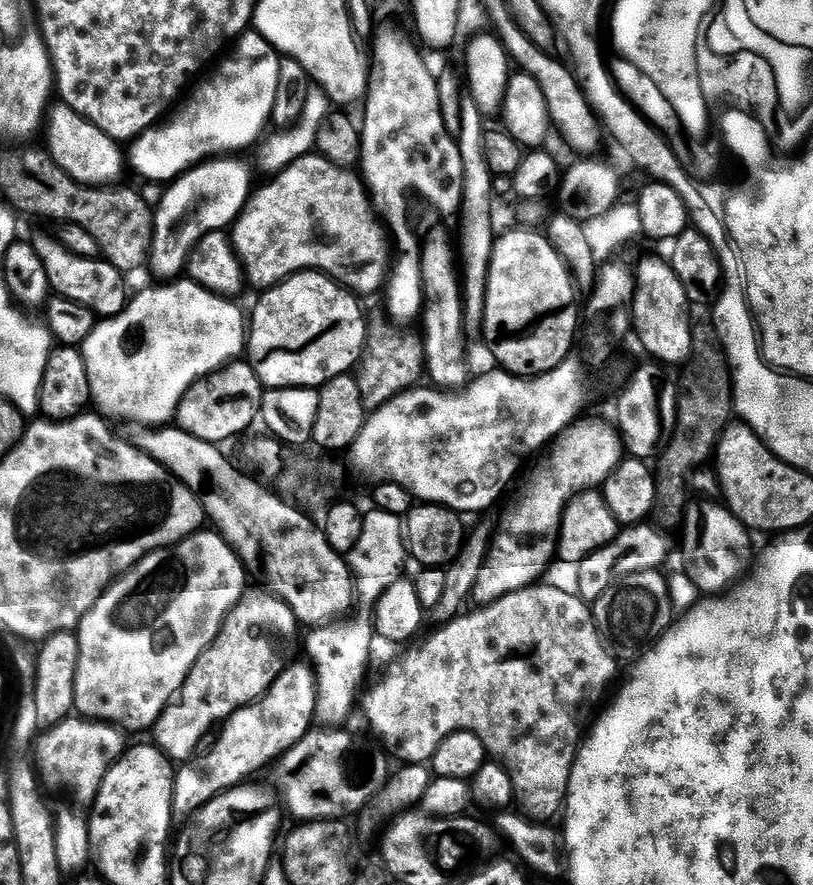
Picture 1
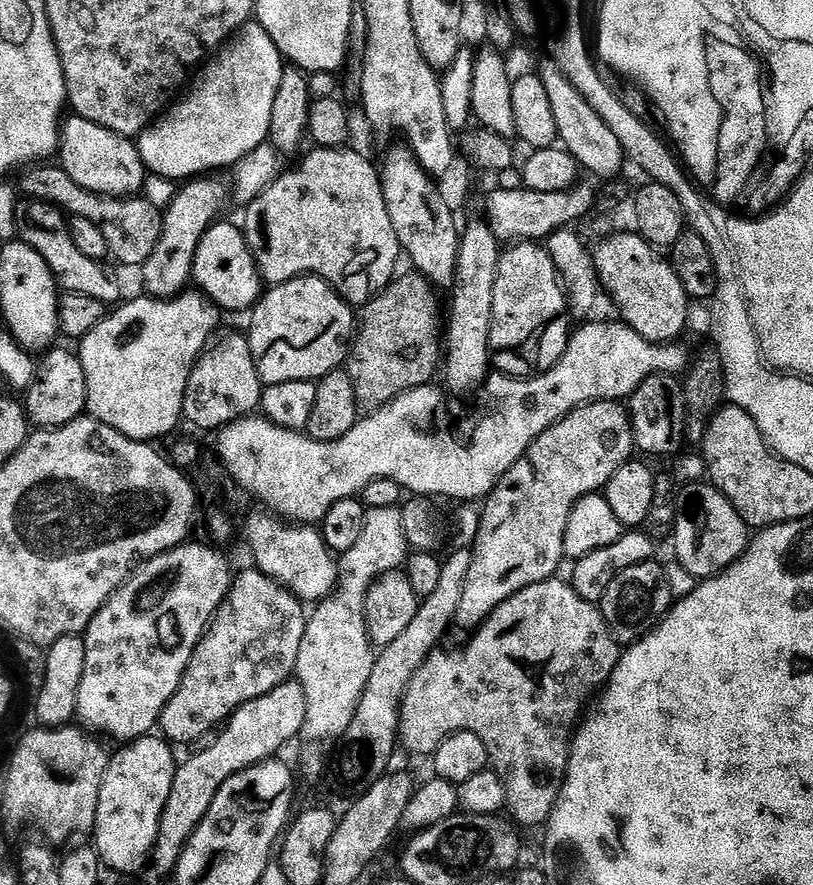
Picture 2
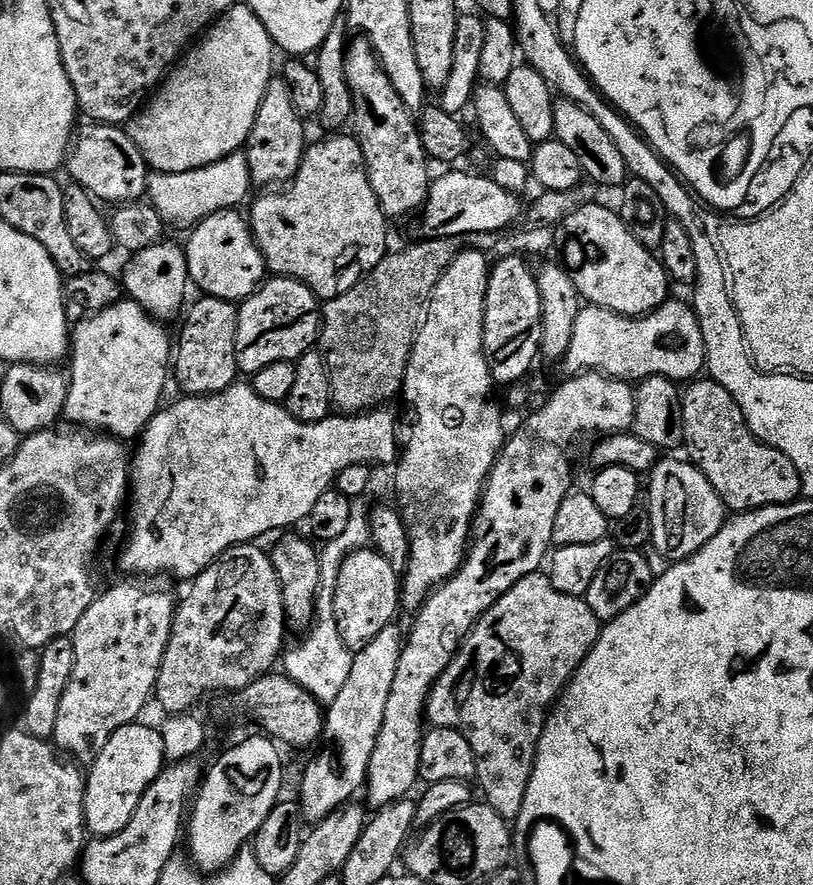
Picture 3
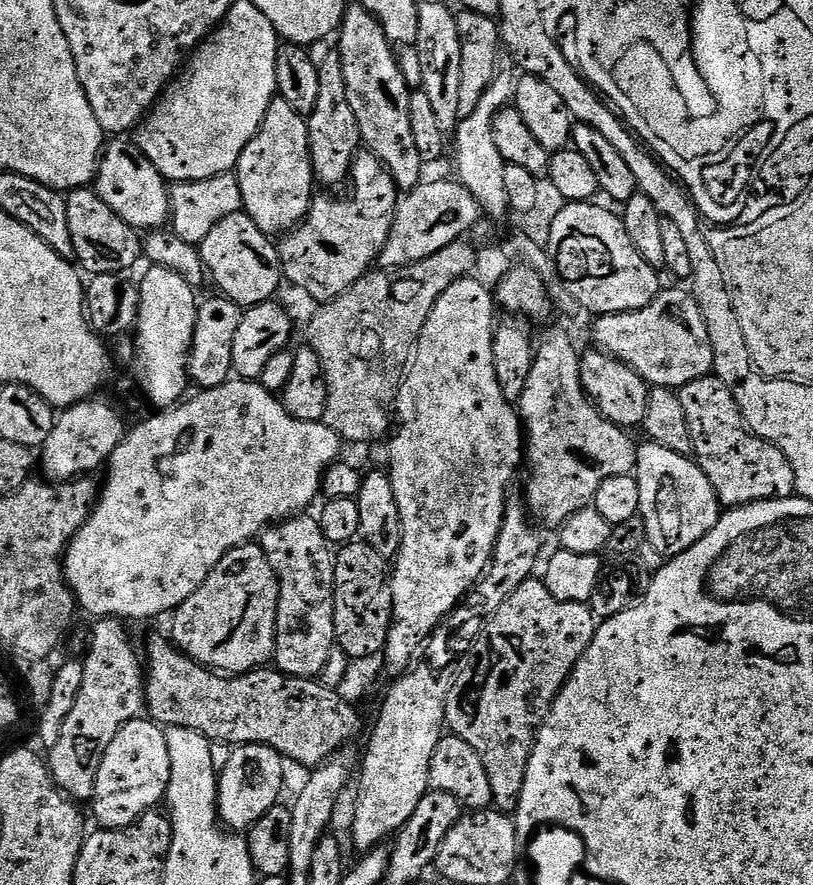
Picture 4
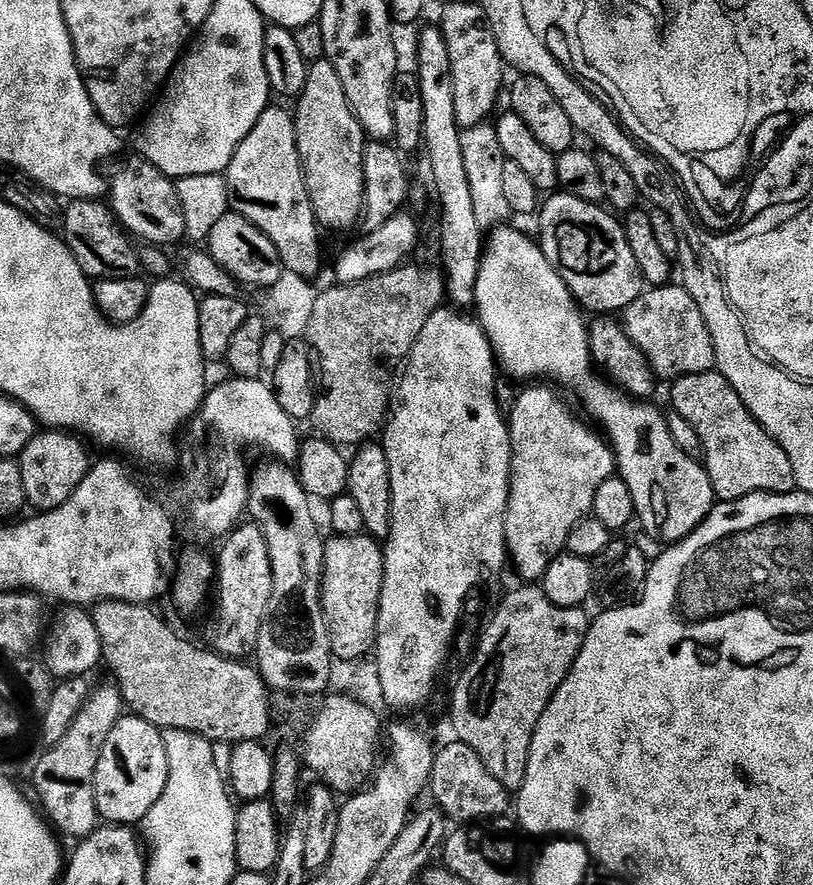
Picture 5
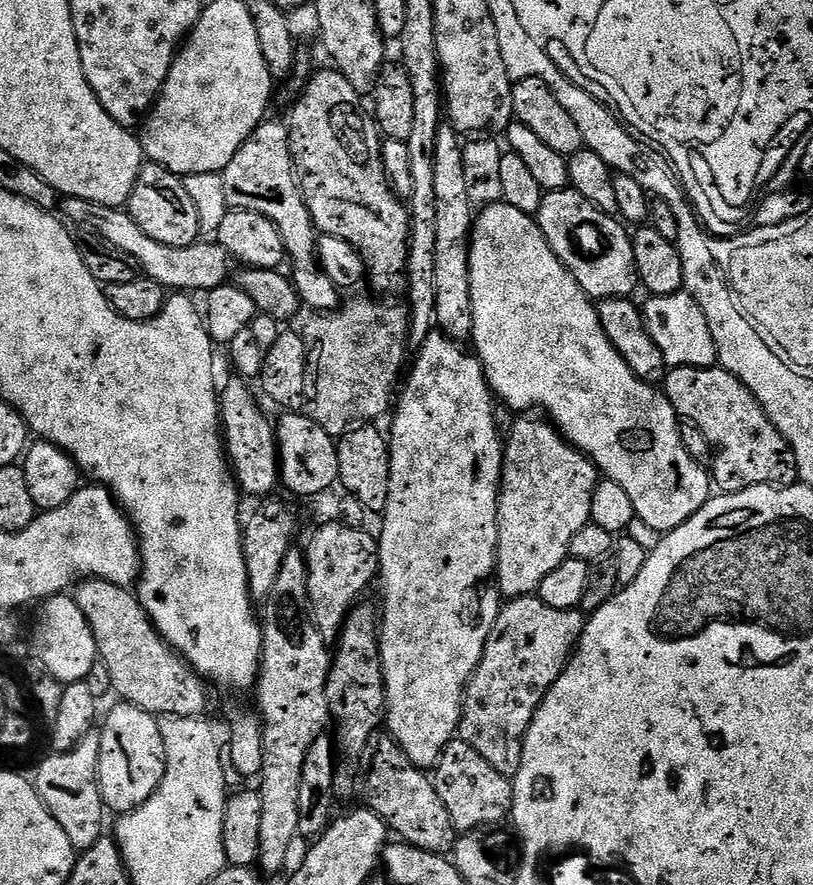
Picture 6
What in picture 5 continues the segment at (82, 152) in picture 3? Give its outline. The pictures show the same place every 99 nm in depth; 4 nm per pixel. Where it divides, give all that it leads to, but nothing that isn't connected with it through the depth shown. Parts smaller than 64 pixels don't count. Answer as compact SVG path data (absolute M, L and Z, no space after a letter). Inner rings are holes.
M135 158L110 180L110 207L113 215L137 241L167 246L186 236L186 218L173 177L164 176L148 160Z

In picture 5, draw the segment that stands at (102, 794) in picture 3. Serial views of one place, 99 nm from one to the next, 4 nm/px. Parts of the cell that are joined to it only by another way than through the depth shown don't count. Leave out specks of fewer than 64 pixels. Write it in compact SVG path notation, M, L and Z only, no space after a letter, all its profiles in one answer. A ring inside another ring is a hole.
M138 714L121 715L120 720L114 726L114 730L108 732L104 744L120 744L118 752L122 752L124 758L136 760L136 772L132 772L136 778L138 788L126 790L126 804L102 804L101 817L112 826L136 826L143 821L144 816L162 798L168 781L168 759L166 758L166 746L164 745L164 733L155 728L150 722L146 722Z

